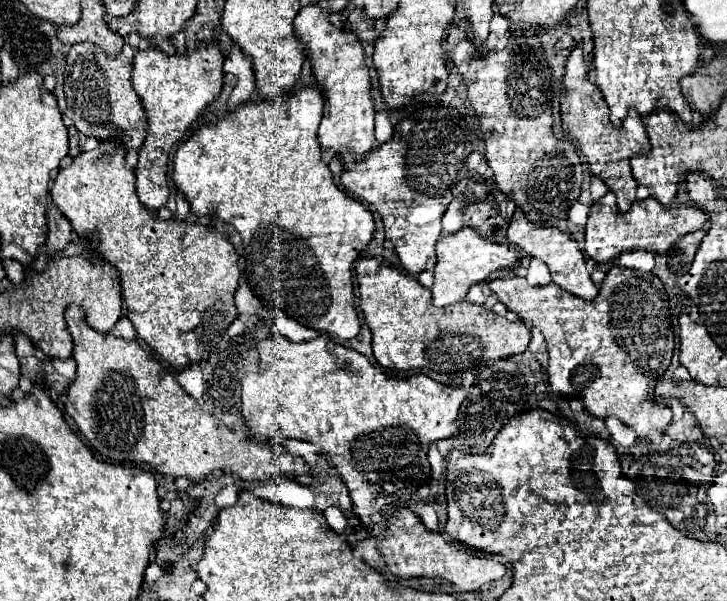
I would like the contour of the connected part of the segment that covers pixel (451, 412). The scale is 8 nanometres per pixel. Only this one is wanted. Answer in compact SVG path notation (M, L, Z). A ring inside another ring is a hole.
M270 335L262 341L258 341L258 353L260 353L260 365L256 373L244 375L242 377L242 415L246 421L248 431L254 437L264 437L264 439L298 439L298 441L308 441L308 443L316 443L332 461L332 465L338 469L342 481L346 483L348 491L350 491L350 499L354 505L354 511L360 519L360 525L364 529L368 529L370 525L376 525L382 521L382 511L388 505L394 505L396 501L410 501L412 495L424 487L430 479L430 465L428 465L428 447L432 441L436 439L450 439L456 431L456 417L458 417L458 409L466 397L464 389L454 389L454 387L446 387L442 383L436 383L434 379L418 373L418 375L410 375L406 379L398 379L398 377L390 377L384 371L376 369L374 365L370 365L370 361L360 355L354 349L346 349L342 345L336 345L328 335L320 335L312 341L304 341L304 343L292 343L290 339L282 337L282 335Z

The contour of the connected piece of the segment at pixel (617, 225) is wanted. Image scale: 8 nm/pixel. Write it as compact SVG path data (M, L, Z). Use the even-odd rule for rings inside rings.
M608 193L600 201L592 203L586 223L584 249L586 255L596 263L608 263L618 255L622 255L624 251L634 251L634 249L642 249L650 253L666 253L680 237L700 231L704 227L704 221L706 215L696 207L686 207L686 205L664 207L656 203L656 199L652 197L644 201L636 201L628 213L620 215L616 207L616 197Z

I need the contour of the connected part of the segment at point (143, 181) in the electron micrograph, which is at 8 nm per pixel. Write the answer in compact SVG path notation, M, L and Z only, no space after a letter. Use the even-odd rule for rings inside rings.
M216 45L198 47L196 51L186 51L182 57L168 55L160 49L148 47L146 51L138 51L134 57L132 67L132 85L140 97L140 103L146 111L146 139L140 147L140 159L136 167L136 191L140 203L150 209L158 211L168 201L168 155L172 147L186 139L202 113L214 103L222 89L222 61L224 55Z

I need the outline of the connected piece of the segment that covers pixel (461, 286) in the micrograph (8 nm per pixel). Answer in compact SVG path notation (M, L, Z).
M464 227L458 233L444 237L436 243L436 267L434 267L434 285L432 285L432 303L436 307L446 307L466 299L466 293L472 285L488 279L490 273L499 269L514 271L520 265L520 253L512 245L500 245L484 239L474 229Z

